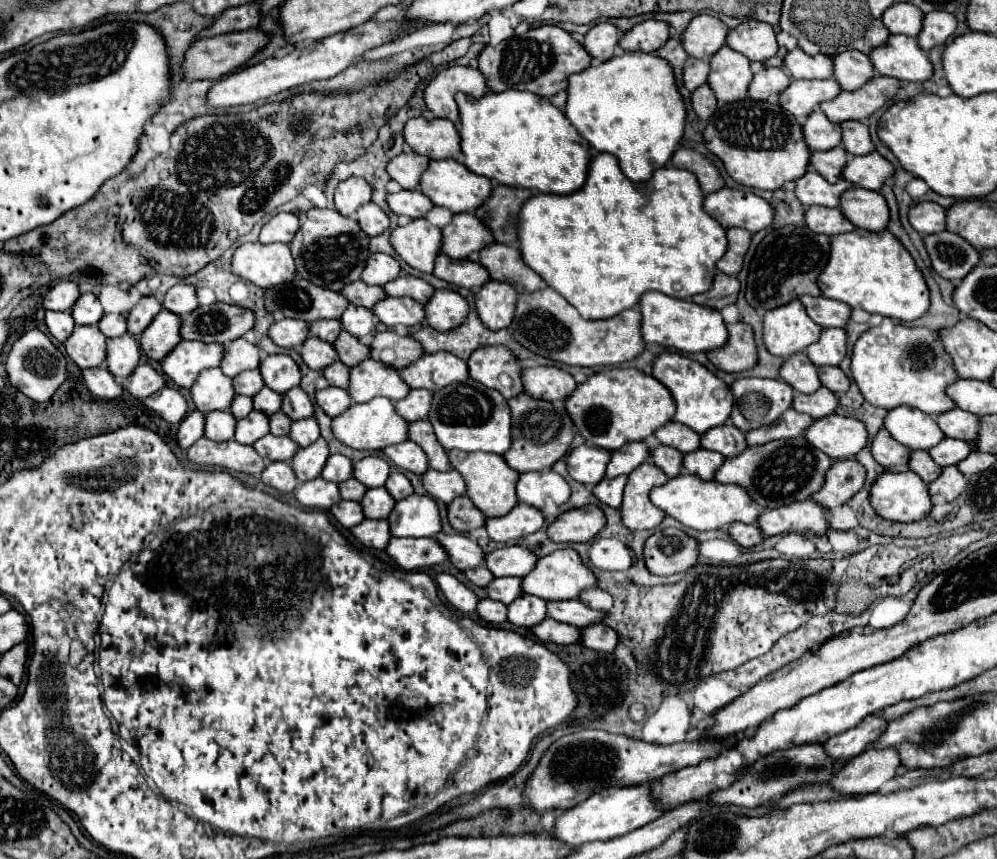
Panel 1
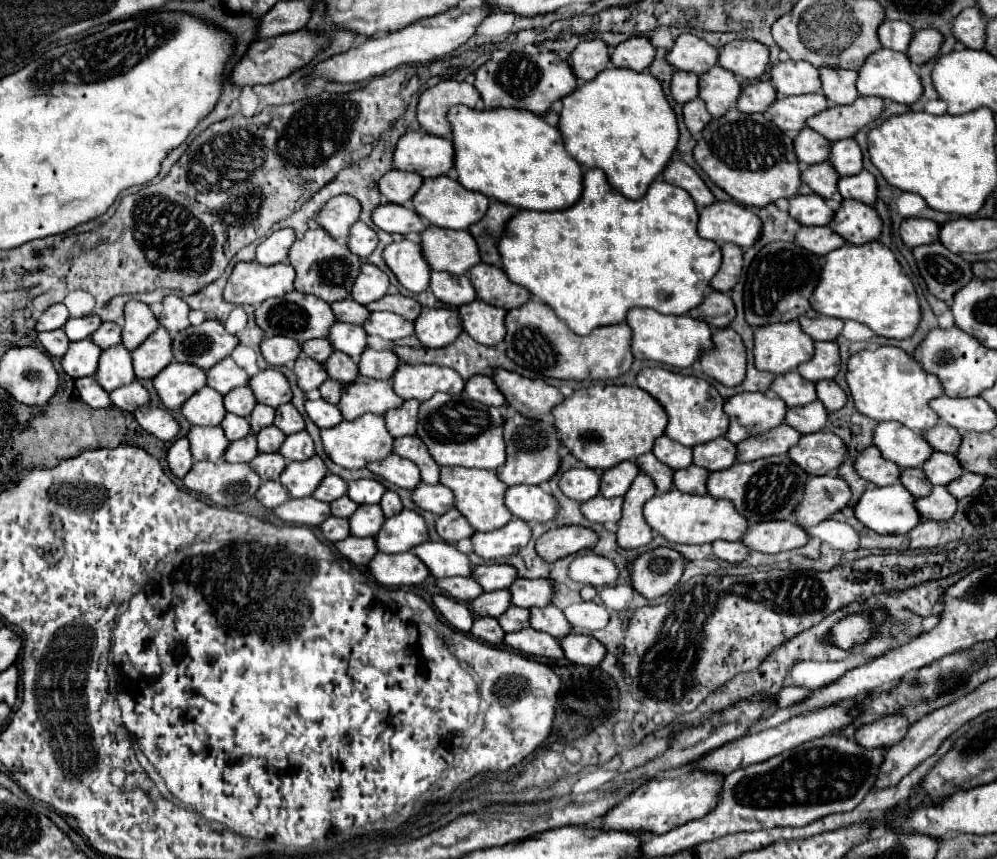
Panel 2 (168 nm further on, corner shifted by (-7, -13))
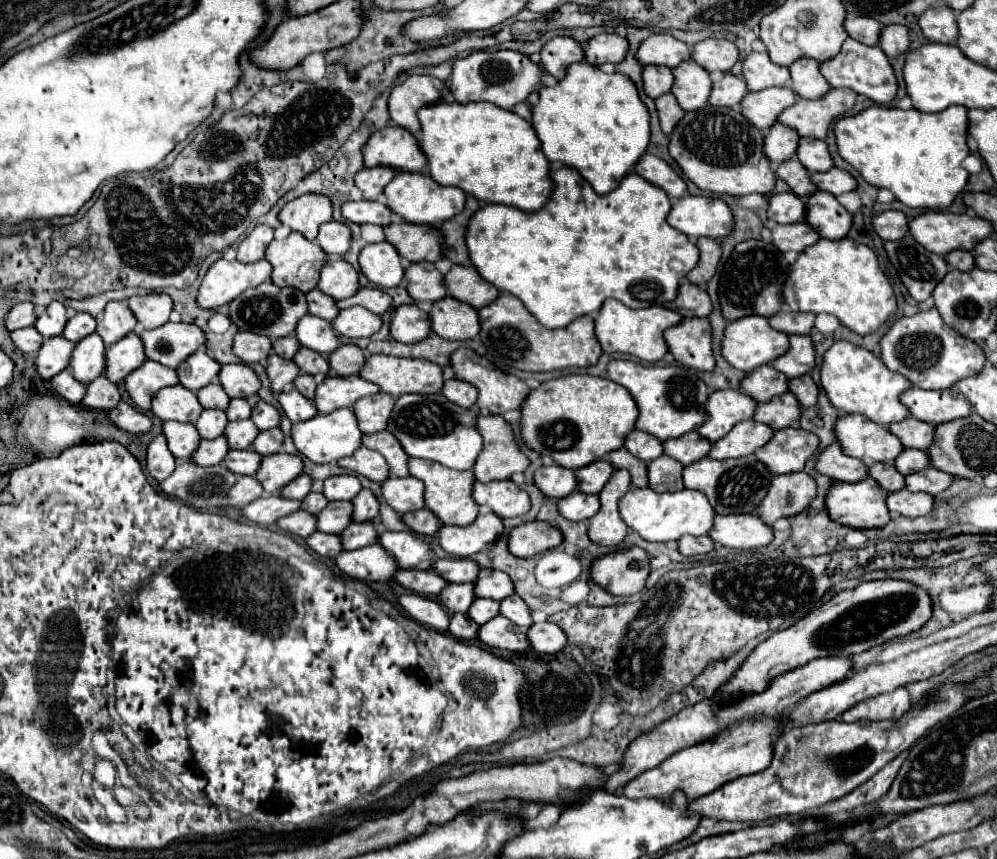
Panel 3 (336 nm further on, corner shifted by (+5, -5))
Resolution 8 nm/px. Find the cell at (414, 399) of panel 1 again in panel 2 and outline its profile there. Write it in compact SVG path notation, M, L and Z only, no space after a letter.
M406 400L402 404L402 408L398 410L388 410L384 414L386 418L386 428L388 432L398 438L398 436L412 436L416 426L418 426L418 406L420 402L418 400Z

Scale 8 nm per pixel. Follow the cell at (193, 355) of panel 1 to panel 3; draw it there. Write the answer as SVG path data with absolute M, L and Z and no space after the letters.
M146 360L142 366L138 366L134 372L130 372L124 378L124 388L126 388L128 396L144 412L150 410L152 396L160 388L174 386L174 384L178 384L176 370L166 368L160 362L152 362L152 360Z

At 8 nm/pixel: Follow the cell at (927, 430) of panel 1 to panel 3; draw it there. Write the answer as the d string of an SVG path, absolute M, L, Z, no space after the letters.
M842 414L834 422L836 440L846 456L870 462L894 462L902 452L902 442L886 426L870 422L862 414Z

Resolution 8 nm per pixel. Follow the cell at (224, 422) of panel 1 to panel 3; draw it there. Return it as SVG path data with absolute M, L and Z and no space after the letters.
M164 422L162 434L166 436L168 448L178 460L188 460L190 454L200 444L200 434L194 424L182 424L182 422Z

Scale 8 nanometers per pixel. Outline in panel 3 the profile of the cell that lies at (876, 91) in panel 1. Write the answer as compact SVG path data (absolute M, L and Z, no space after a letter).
M834 88L818 100L798 100L794 106L778 116L778 122L794 128L800 136L826 138L832 120L846 114L854 102L856 92L846 88Z

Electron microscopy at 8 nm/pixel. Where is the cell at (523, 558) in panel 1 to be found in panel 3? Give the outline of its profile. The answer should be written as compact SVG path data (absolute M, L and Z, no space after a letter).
M442 558L434 562L432 570L446 582L474 582L480 566L468 558Z

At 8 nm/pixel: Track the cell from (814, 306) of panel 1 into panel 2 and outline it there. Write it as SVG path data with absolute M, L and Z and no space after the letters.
M802 316L798 318L802 330L812 336L814 340L836 340L842 332L844 320L838 318L826 318L826 316L818 316L818 318L808 318Z

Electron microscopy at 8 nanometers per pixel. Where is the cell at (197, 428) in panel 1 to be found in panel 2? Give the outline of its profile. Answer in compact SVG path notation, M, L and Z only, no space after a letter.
M178 438L172 448L168 450L168 464L170 464L170 470L182 478L194 464L192 460L192 454L190 454L190 442L188 438Z

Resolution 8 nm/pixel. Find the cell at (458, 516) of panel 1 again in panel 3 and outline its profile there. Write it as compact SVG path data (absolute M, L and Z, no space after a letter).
M414 510L408 514L402 514L402 522L420 536L432 536L440 528L440 520L430 512L430 510Z

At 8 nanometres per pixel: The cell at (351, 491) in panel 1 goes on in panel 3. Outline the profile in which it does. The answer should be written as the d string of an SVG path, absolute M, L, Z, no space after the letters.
M310 492L304 500L302 500L302 510L310 512L310 514L318 514L320 510L326 508L326 496L318 494L318 492Z

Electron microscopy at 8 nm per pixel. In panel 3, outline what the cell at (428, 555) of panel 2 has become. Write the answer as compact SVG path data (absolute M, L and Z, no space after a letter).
M382 532L378 544L394 556L402 570L432 570L432 550L412 532Z

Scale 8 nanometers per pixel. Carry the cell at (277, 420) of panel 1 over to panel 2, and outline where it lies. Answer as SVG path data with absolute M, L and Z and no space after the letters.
M274 424L266 426L258 432L258 450L260 452L278 452L278 446L282 446L284 440L286 440L286 434L282 434L282 430L278 430Z

